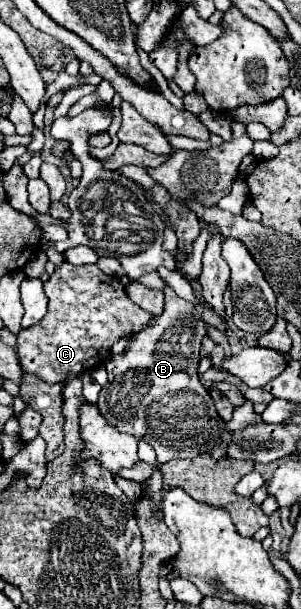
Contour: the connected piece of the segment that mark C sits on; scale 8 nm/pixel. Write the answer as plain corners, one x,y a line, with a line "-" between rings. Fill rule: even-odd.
63,263
45,283
45,295
49,299
49,311
47,317
35,327
21,329
17,335
17,355
21,361
21,367
25,373
33,373
35,377
47,381
47,383
65,383
69,375
81,375
101,363
107,361
111,347
127,333
137,333
145,327
145,323
151,319
139,305
135,305
127,293
125,285
115,275
105,275
97,265
69,265

